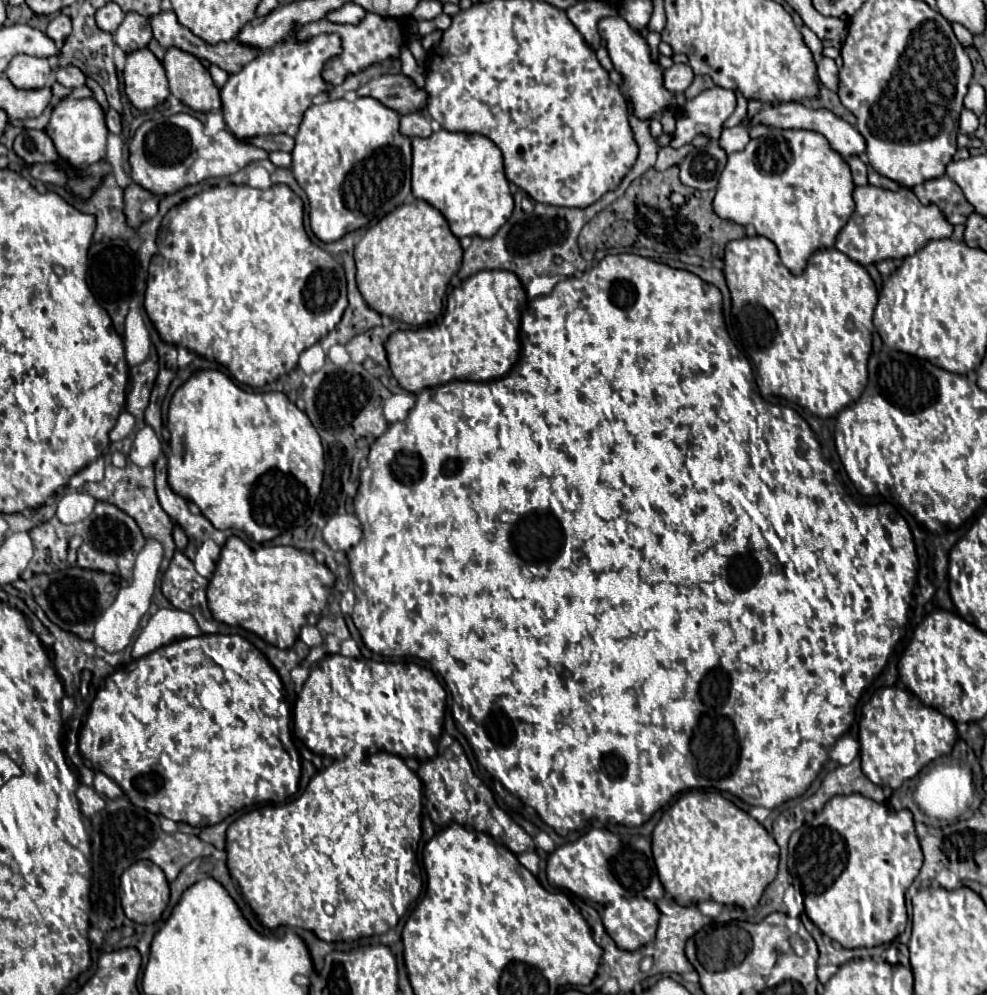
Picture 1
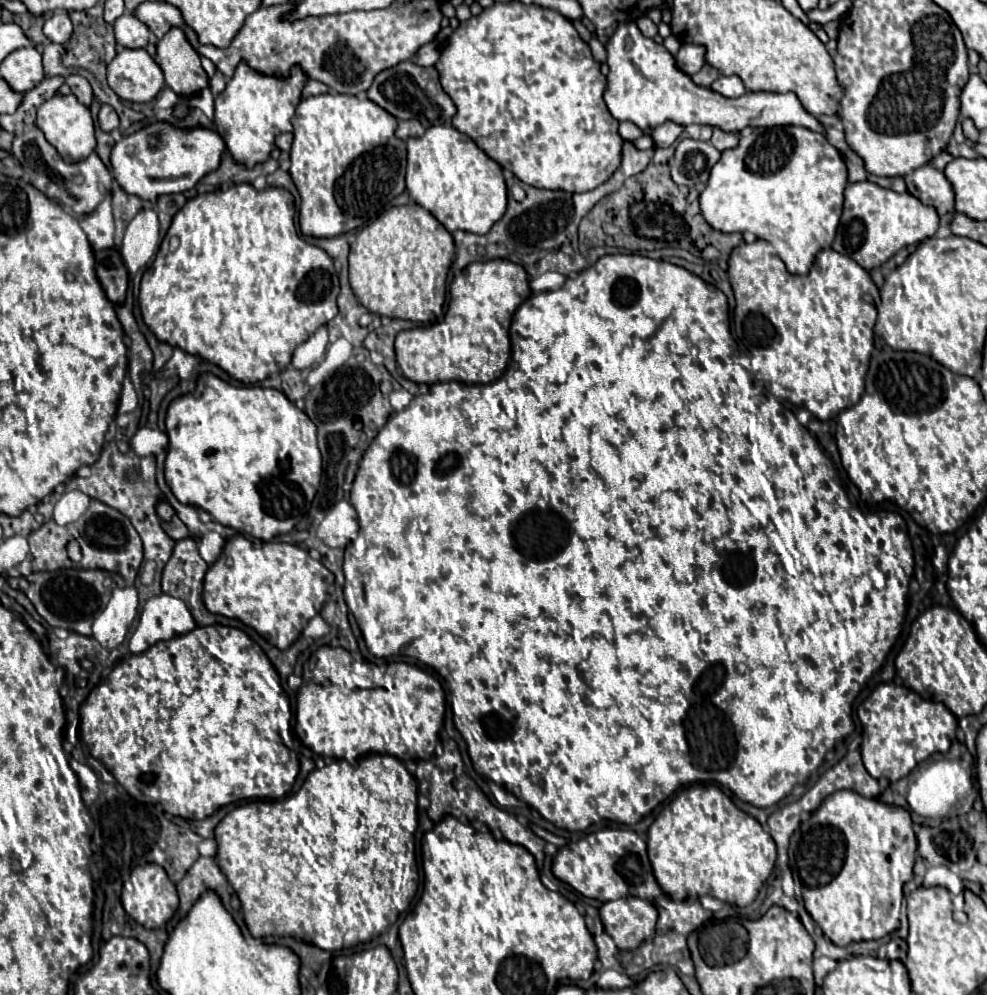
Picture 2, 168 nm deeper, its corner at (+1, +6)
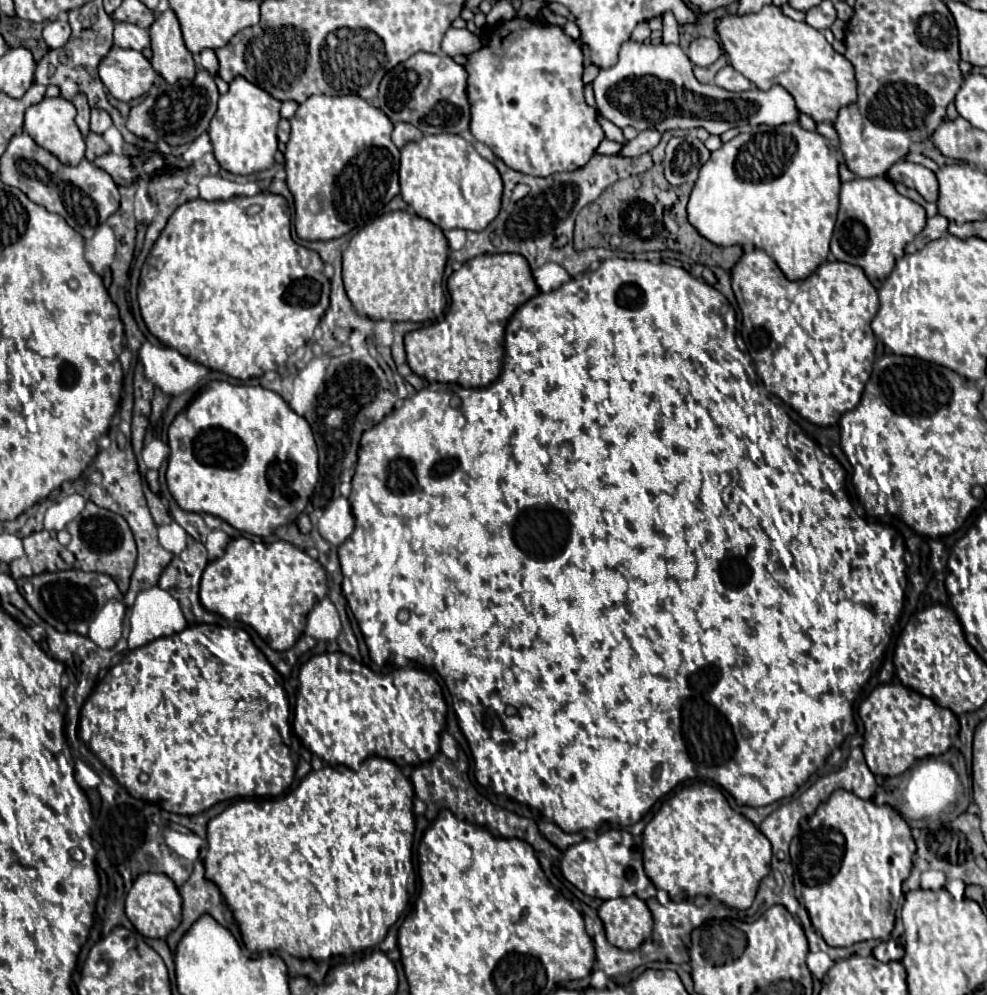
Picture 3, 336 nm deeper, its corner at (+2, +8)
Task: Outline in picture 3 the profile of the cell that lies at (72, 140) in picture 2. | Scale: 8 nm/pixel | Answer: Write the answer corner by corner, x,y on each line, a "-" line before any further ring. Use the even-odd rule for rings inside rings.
43,98
39,104
27,108
23,132
29,134
41,148
57,156
59,162
77,166
79,160
85,156
85,140
75,124
75,106
63,98

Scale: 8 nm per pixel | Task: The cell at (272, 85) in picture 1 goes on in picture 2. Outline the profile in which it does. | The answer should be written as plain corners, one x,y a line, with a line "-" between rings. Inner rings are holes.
240,62
234,76
228,80
226,90
214,100
214,124
224,138
228,152
236,162
254,166
264,162
274,150
274,138
282,132
292,132
292,114
302,100
302,90
308,82
306,72
300,66
292,66
290,76
268,76
252,70
248,62

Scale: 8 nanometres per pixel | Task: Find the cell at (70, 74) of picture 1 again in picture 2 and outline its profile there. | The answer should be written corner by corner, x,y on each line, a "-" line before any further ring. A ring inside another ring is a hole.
70,74
70,76
66,76
66,84
72,88
72,94
80,102
84,102
86,106
90,106
90,102
92,102
92,88
90,88
90,82
84,76

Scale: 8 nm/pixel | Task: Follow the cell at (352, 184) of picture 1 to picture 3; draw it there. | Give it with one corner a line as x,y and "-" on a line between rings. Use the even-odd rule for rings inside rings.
311,96
307,102
303,102
295,116
289,120
291,122
291,138
287,142
285,148
285,170
287,170
287,188
293,194
295,200
295,232
301,240
333,240
333,238
341,238
351,230
359,230
365,224
373,222
379,212
383,210
383,206
399,194
399,148
391,142
391,132
393,132
393,124
391,120
377,110
373,104
369,104
367,100
359,98
359,96

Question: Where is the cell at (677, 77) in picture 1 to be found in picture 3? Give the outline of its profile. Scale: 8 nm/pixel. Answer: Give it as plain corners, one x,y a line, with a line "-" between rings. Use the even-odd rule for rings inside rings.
697,38
689,46
689,60
697,66
709,66
723,54
715,38

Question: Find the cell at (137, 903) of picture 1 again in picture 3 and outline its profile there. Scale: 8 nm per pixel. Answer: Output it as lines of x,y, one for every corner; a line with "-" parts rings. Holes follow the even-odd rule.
143,874
135,880
125,900
125,912
135,930
145,938
167,938
181,924
181,896
163,874

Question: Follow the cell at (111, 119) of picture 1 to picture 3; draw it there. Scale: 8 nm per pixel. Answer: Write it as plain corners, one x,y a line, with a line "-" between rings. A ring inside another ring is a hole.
91,110
91,132
95,132
95,134
103,134
109,126
111,126
111,118
107,116
107,112

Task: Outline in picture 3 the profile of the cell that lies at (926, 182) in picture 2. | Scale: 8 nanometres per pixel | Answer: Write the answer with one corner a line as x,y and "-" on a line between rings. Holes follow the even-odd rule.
899,160
887,170
887,178
891,182
899,182
905,184
907,188
917,190
927,202
937,202
937,194
939,194
937,178
929,168
921,164

